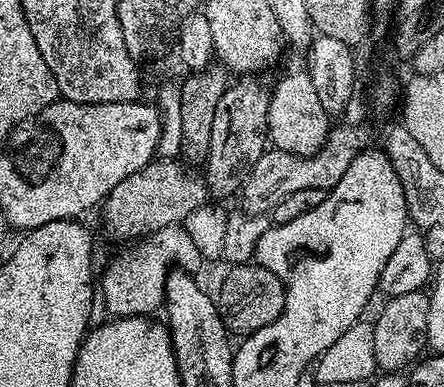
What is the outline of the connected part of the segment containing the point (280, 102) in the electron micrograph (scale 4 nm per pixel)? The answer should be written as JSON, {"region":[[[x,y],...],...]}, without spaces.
{"region":[[[303,69],[288,74],[270,90],[268,104],[268,137],[277,150],[285,150],[298,156],[316,154],[324,146],[330,129],[330,115],[318,100],[314,80]]]}

